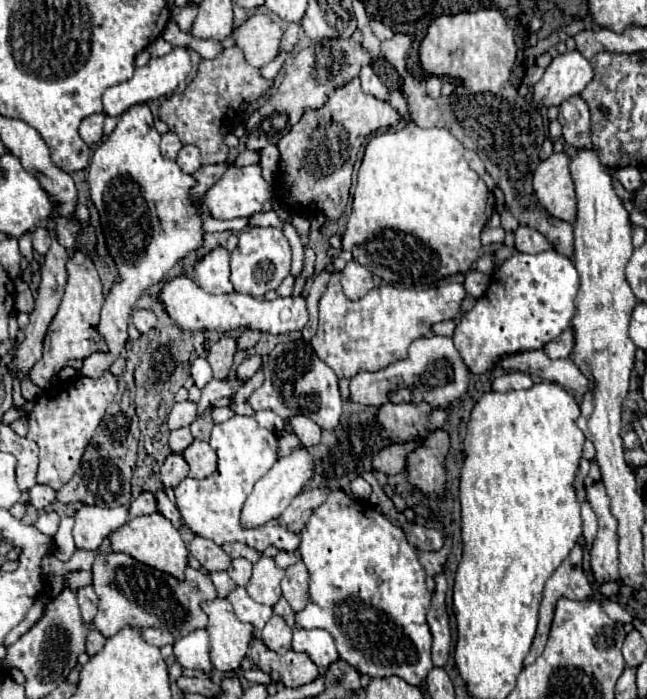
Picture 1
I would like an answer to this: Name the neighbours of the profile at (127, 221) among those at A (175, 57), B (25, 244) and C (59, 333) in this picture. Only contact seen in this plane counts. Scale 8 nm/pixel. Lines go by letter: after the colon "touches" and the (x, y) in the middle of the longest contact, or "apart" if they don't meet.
A: touches (131, 106)
B: apart
C: touches (98, 332)

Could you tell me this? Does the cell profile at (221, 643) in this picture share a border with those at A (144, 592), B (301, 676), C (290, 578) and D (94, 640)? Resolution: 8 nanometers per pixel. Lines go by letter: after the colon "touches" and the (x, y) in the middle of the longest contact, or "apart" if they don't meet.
A: touches (205, 612)
B: touches (249, 645)
C: apart
D: apart

